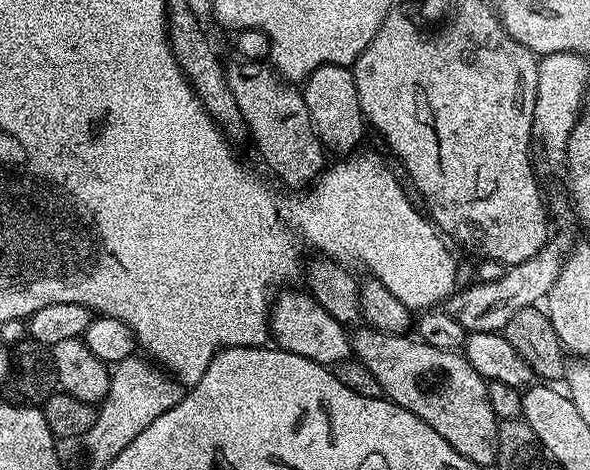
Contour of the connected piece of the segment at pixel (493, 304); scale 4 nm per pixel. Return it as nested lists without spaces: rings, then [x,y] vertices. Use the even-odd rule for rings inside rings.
[[[554,241],[548,242],[532,260],[509,267],[500,280],[472,282],[472,285],[464,289],[462,287],[457,289],[447,298],[444,311],[458,321],[467,333],[499,333],[506,328],[508,320],[520,308],[539,305],[545,299],[552,284],[558,279],[565,252],[565,245]]]

